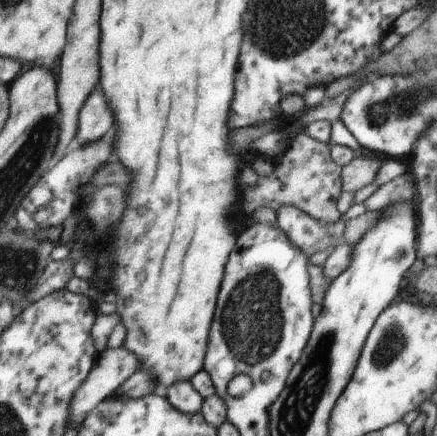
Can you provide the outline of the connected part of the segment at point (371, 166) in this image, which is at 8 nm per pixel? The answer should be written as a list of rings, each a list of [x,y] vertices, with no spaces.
[[[368,153],[353,158],[351,163],[342,166],[342,191],[356,192],[372,183],[384,161],[383,158]]]

